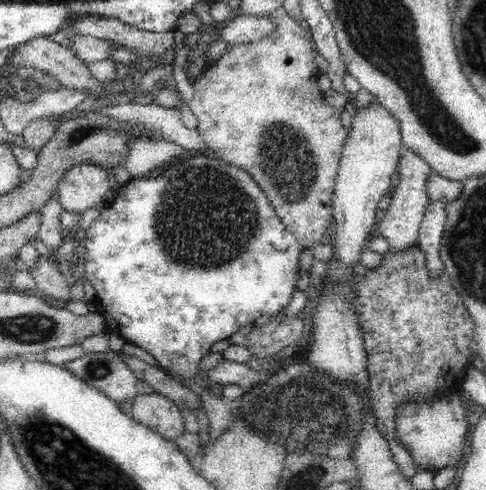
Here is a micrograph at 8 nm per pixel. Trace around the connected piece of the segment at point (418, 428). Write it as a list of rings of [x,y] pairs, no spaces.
[[[459,391],[422,405],[403,405],[397,411],[397,438],[410,449],[413,460],[424,471],[438,473],[438,470],[455,466],[462,456],[462,446],[468,429],[465,413]]]

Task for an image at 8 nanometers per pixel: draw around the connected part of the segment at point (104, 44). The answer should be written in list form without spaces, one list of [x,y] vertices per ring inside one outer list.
[[[72,35],[73,45],[70,48],[76,57],[84,64],[97,61],[110,61],[116,51],[124,46],[110,40],[101,39],[94,36]]]

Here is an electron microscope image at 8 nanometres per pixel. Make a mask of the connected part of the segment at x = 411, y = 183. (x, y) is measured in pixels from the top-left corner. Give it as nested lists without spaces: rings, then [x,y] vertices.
[[[403,149],[397,168],[400,173],[399,184],[390,196],[392,203],[387,209],[383,219],[378,221],[378,230],[390,242],[390,250],[403,251],[410,246],[416,246],[419,228],[425,216],[426,206],[429,204],[426,197],[426,181],[431,168],[409,149]]]

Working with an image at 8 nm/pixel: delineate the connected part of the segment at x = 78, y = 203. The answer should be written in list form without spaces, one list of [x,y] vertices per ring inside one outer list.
[[[76,164],[57,186],[58,201],[70,214],[84,214],[101,204],[109,190],[105,170],[95,164]]]

